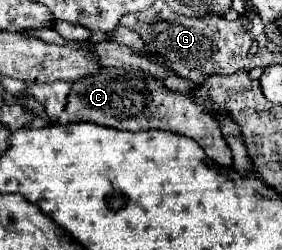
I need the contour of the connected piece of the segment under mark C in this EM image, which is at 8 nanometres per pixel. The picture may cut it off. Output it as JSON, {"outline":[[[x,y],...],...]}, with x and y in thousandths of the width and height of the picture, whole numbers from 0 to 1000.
{"outline":[[[355,272],[340,296],[284,312],[284,328],[255,328],[248,376],[234,392],[234,456],[248,488],[298,480],[411,520],[603,520],[652,536],[667,552],[688,552],[759,648],[809,672],[823,664],[823,616],[773,488],[681,392],[589,352],[560,312],[539,312],[532,288],[496,296],[496,280]]]}

